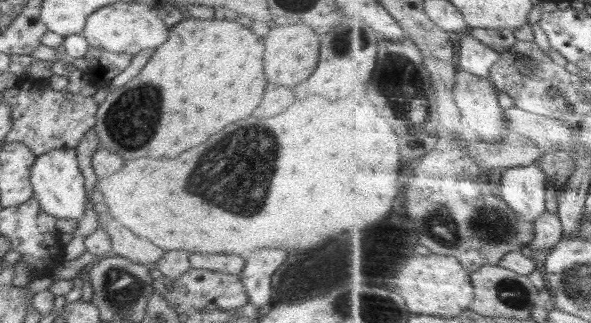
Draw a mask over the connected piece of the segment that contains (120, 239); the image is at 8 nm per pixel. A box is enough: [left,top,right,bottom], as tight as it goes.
[87,186,164,266]

